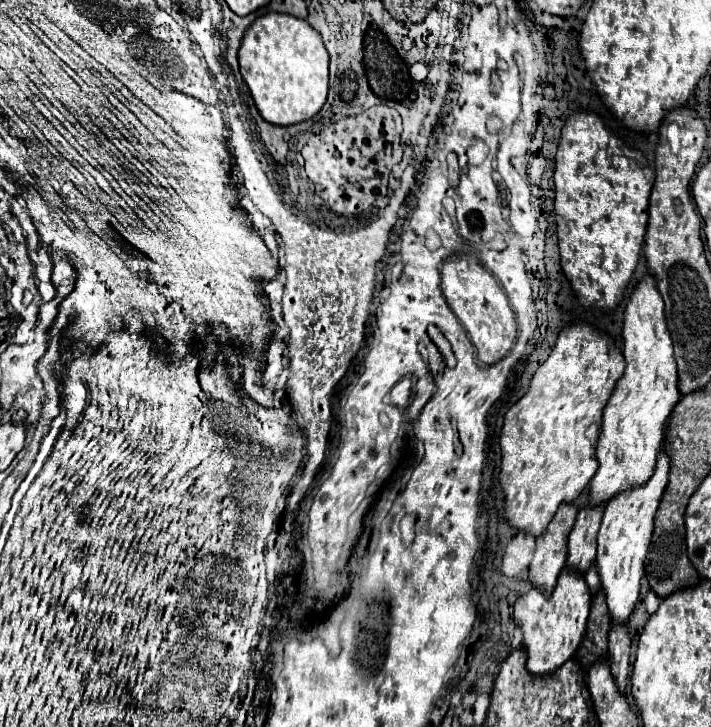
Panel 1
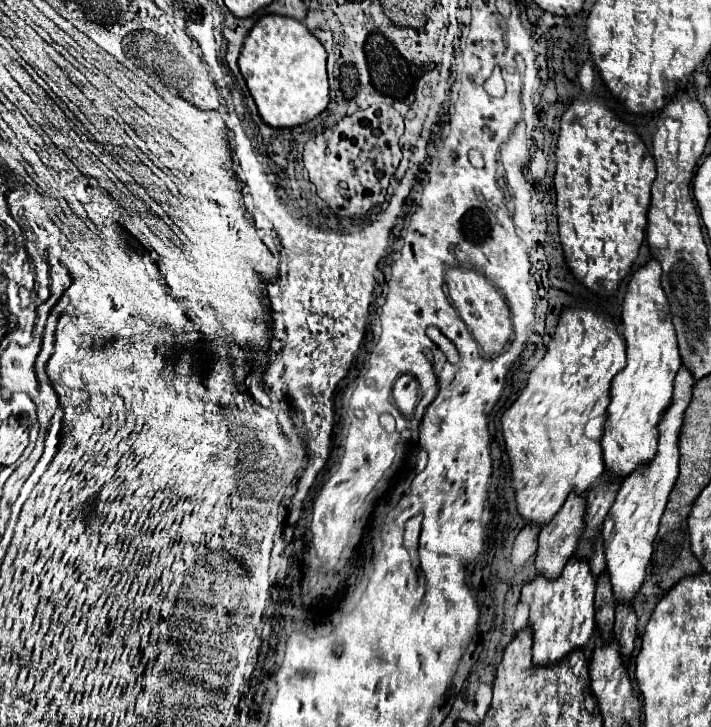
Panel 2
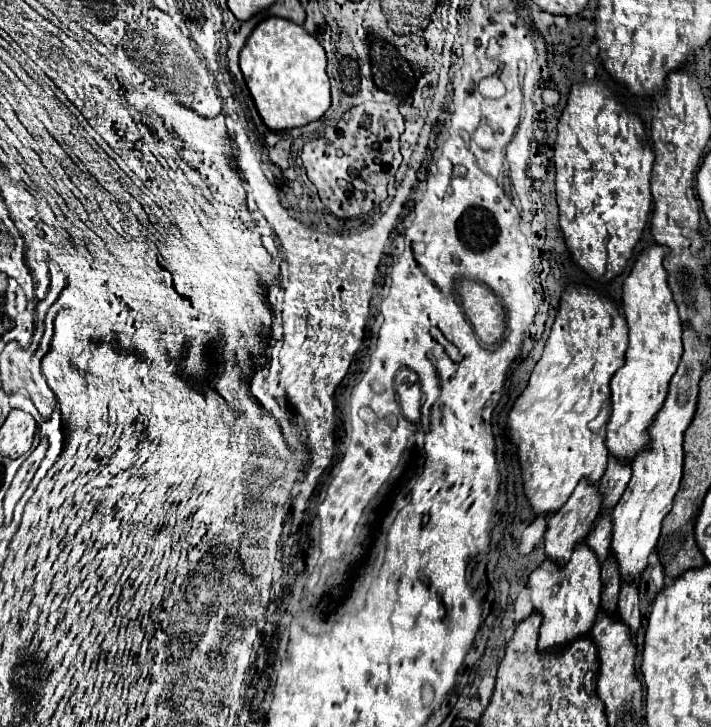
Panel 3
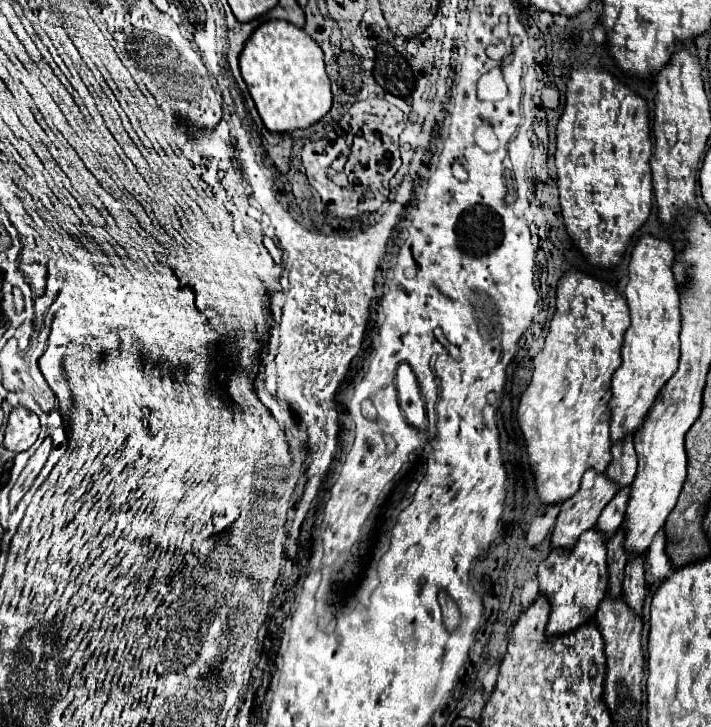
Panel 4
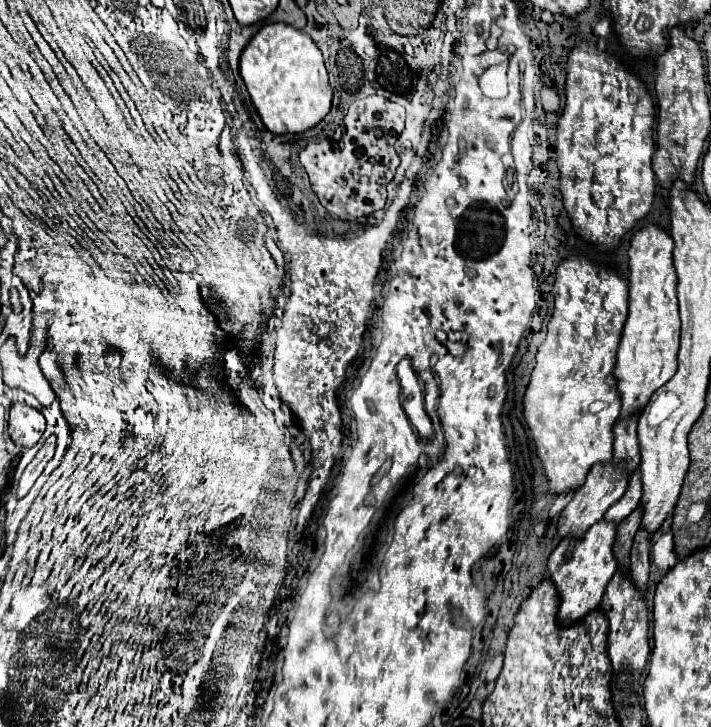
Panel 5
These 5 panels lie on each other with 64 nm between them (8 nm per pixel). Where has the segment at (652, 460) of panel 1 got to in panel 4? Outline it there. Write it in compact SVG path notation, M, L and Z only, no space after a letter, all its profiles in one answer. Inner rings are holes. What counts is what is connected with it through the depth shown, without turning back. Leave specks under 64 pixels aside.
M642 236L634 246L630 258L630 278L624 290L630 310L630 328L624 336L622 366L612 376L612 400L610 400L610 440L616 444L626 436L634 436L636 428L648 416L662 386L672 378L680 358L680 302L678 288L672 274L674 248L666 240Z

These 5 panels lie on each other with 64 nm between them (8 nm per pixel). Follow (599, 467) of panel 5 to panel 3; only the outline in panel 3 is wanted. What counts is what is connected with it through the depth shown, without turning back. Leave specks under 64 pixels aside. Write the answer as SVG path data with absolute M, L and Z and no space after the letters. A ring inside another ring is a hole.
M580 480L580 484L574 488L572 496L568 498L568 502L550 516L546 532L544 532L544 554L548 560L552 560L554 564L560 564L560 568L568 562L568 556L572 556L572 548L584 540L588 536L588 532L592 530L592 524L596 520L600 512L600 494L596 490L596 486L588 484L588 480Z

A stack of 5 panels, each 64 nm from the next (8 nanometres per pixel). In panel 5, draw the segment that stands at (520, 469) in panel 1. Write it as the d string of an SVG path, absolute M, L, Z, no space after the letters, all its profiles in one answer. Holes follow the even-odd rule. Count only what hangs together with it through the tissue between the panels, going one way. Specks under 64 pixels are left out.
M572 256L558 266L556 282L552 288L556 306L548 322L548 336L538 348L536 366L524 394L524 420L532 432L536 456L542 462L550 494L574 492L584 484L592 464L608 464L612 460L612 428L620 412L620 396L616 392L614 364L628 316L628 282L614 270L598 268L582 256Z

